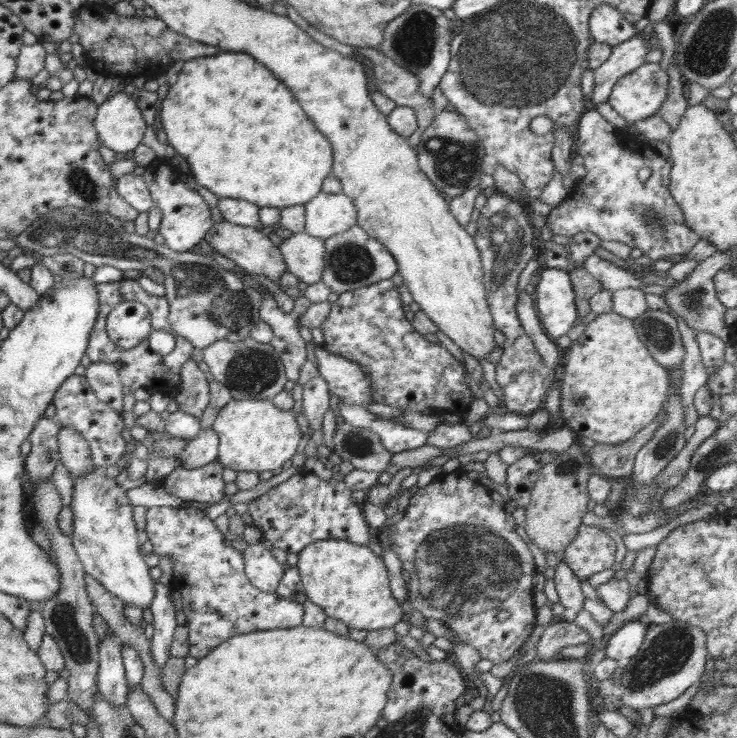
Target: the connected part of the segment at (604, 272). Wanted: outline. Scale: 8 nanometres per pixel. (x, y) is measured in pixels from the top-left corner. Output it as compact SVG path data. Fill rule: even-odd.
M590 256L579 265L594 276L604 289L612 292L614 290L624 290L624 288L640 289L642 286L646 286L642 278L638 278L628 270L618 268L608 260L602 260L600 256Z

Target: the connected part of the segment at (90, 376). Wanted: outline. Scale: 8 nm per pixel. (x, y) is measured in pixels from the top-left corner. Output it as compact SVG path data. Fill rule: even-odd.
M105 362L91 363L85 368L84 378L98 400L106 402L119 413L122 412L123 384L115 365Z

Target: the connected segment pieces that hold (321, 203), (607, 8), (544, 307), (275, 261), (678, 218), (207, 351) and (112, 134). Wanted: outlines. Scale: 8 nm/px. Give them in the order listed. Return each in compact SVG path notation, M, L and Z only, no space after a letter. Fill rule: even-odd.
M320 192L311 202L304 205L304 208L303 231L323 241L357 225L356 206L343 193Z
M602 3L591 11L589 34L595 42L616 46L638 34L633 22L628 22L620 11L608 3Z
M548 268L538 276L534 293L535 308L546 334L554 341L575 325L577 308L570 275L565 270Z
M222 220L214 223L204 239L214 249L214 252L220 252L224 257L230 258L234 264L250 274L260 274L260 276L278 283L280 276L287 272L284 256L281 254L279 246L276 246L255 227L240 226Z
M590 107L579 120L574 154L584 159L586 176L578 178L577 184L574 183L568 191L566 200L544 218L552 234L572 237L576 233L594 233L602 240L640 248L650 261L686 255L699 241L698 234L686 223L684 211L669 192L673 165L648 142L614 128L595 108ZM641 168L652 171L648 180L638 178Z
M248 336L238 342L216 340L202 349L203 361L208 364L212 378L224 384L232 399L235 400L268 400L277 396L286 384L284 366L270 343L262 344Z
M120 90L97 106L94 127L99 140L114 153L128 153L142 143L147 129L134 97Z

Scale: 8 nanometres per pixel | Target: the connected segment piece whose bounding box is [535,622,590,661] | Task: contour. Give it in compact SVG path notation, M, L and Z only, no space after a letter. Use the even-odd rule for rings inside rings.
M559 623L540 636L540 641L535 647L538 654L536 660L556 659L563 648L580 644L587 645L589 639L588 632L575 623Z

